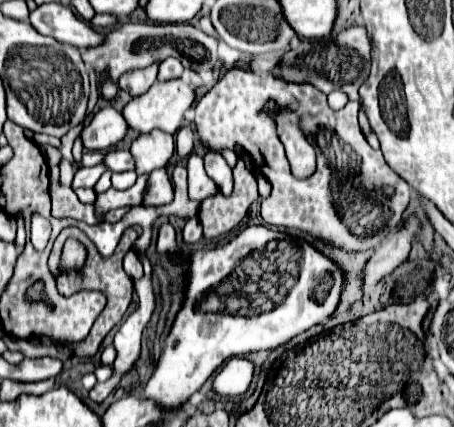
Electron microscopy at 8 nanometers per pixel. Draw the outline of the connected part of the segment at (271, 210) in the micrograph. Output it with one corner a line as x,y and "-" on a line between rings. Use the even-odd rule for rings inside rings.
232,68
228,70
212,90
208,90
202,100
196,104
194,116
196,132
200,140
212,150
222,152
228,144
240,144
246,154
252,156
252,162
262,162
260,172
270,180
272,194
270,198
262,200
262,218
268,224
282,226
282,228
296,228
300,232
310,234
316,240
322,240
338,250
346,252
364,252
368,248
376,248
386,234
394,232
402,222
402,214
408,208
410,186
386,164
382,150
374,150
368,140
362,136
358,126
358,104
346,104
342,110
332,110
326,102
326,94
318,88
310,86
308,82
282,82
282,78
274,78
274,74
258,76
250,70
-
268,100
276,100
280,106
298,106
302,108
302,128
308,138
316,138
316,156
318,168
306,180
296,180
288,170
288,160
284,154
284,146
278,140
276,124
270,114
264,114
262,108

